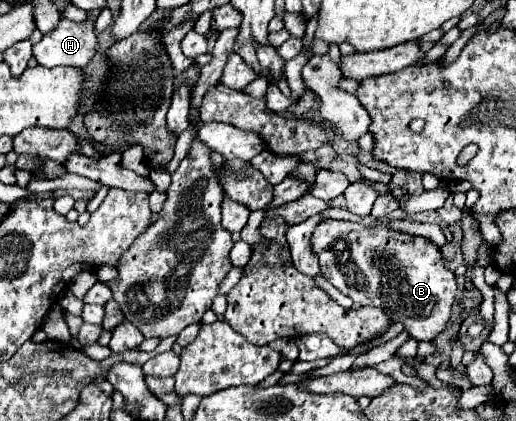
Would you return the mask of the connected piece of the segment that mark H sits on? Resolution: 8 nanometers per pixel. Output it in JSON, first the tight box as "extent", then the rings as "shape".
{"extent":[33,18,95,66],"shape":[[[61,18],[57,28],[43,36],[39,44],[33,46],[33,58],[39,66],[85,66],[95,54],[95,26],[93,18],[85,22],[71,22]]]}

